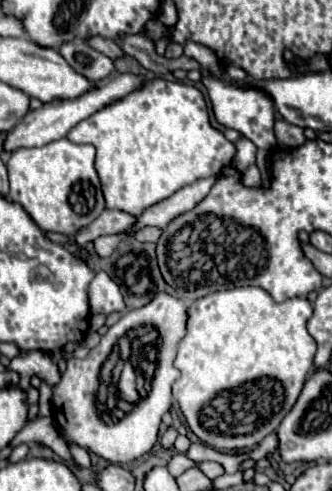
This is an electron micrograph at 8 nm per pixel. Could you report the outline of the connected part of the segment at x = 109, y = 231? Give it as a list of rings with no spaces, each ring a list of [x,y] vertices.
[[[105,209],[103,215],[99,215],[99,219],[89,223],[87,227],[79,229],[73,239],[75,239],[75,243],[79,243],[83,247],[83,245],[95,241],[101,235],[115,235],[115,233],[121,233],[121,231],[129,229],[131,221],[133,221],[133,217],[123,213],[123,211]]]

